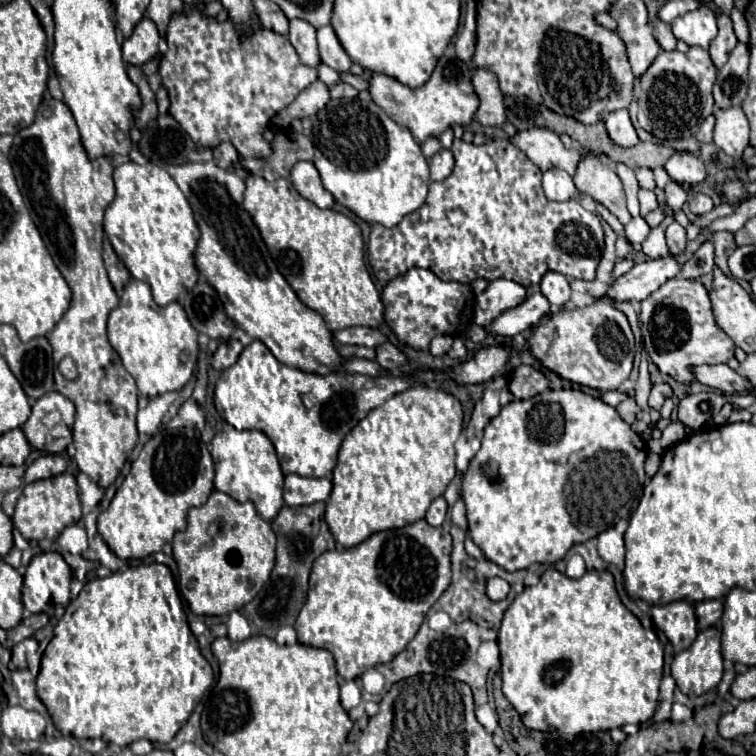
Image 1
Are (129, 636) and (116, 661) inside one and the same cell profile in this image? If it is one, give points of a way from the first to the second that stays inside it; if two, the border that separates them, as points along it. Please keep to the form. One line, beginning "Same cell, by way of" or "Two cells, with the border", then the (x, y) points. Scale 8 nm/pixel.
Same cell, by way of (123, 653)

